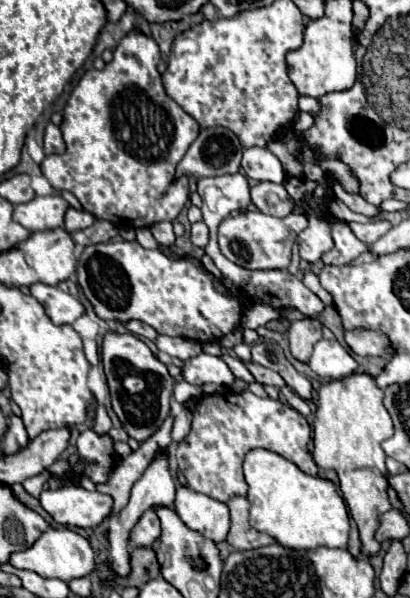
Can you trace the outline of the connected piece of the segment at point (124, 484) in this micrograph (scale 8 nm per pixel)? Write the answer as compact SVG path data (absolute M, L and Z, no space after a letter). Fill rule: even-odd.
M172 415L162 423L162 427L148 437L146 441L140 443L140 447L122 459L122 463L116 467L112 479L104 485L96 485L96 491L106 493L114 499L112 503L112 511L110 515L118 515L120 509L124 507L124 503L128 503L128 495L132 485L136 483L136 479L144 473L144 469L148 467L148 463L152 461L152 455L162 449L168 451L172 445L172 437L170 437L170 429L172 429Z

